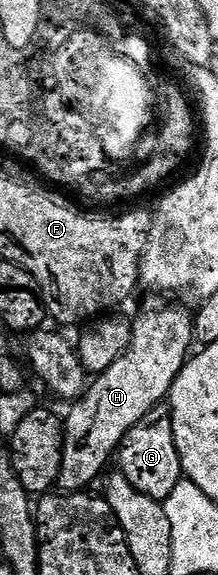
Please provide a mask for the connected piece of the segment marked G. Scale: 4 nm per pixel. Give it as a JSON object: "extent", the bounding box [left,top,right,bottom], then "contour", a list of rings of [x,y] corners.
{"extent":[117,404,185,503],"contour":[[[160,404],[155,406],[153,412],[145,412],[145,417],[142,420],[137,420],[137,424],[133,424],[133,428],[129,428],[122,446],[117,451],[118,462],[118,473],[123,474],[125,480],[129,480],[129,484],[133,484],[133,488],[137,488],[137,492],[145,492],[145,496],[149,496],[153,500],[161,503],[166,502],[168,496],[173,492],[173,488],[177,488],[177,484],[184,481],[185,478],[181,456],[177,452],[177,444],[173,436],[170,405]]]}

